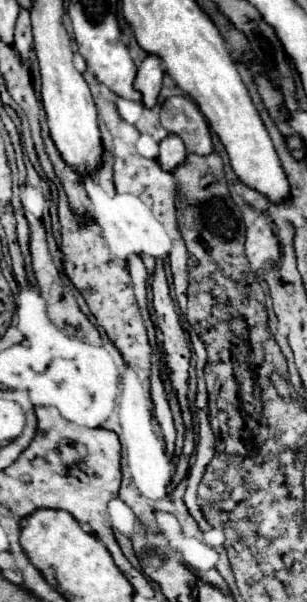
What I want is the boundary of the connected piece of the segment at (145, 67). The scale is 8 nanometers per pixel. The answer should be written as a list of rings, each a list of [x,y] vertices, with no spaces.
[[[149,54],[143,64],[137,70],[137,78],[135,78],[135,88],[137,92],[141,92],[141,102],[145,108],[153,108],[157,104],[157,96],[159,96],[159,88],[161,88],[161,80],[163,80],[163,66],[161,60],[153,54]]]

